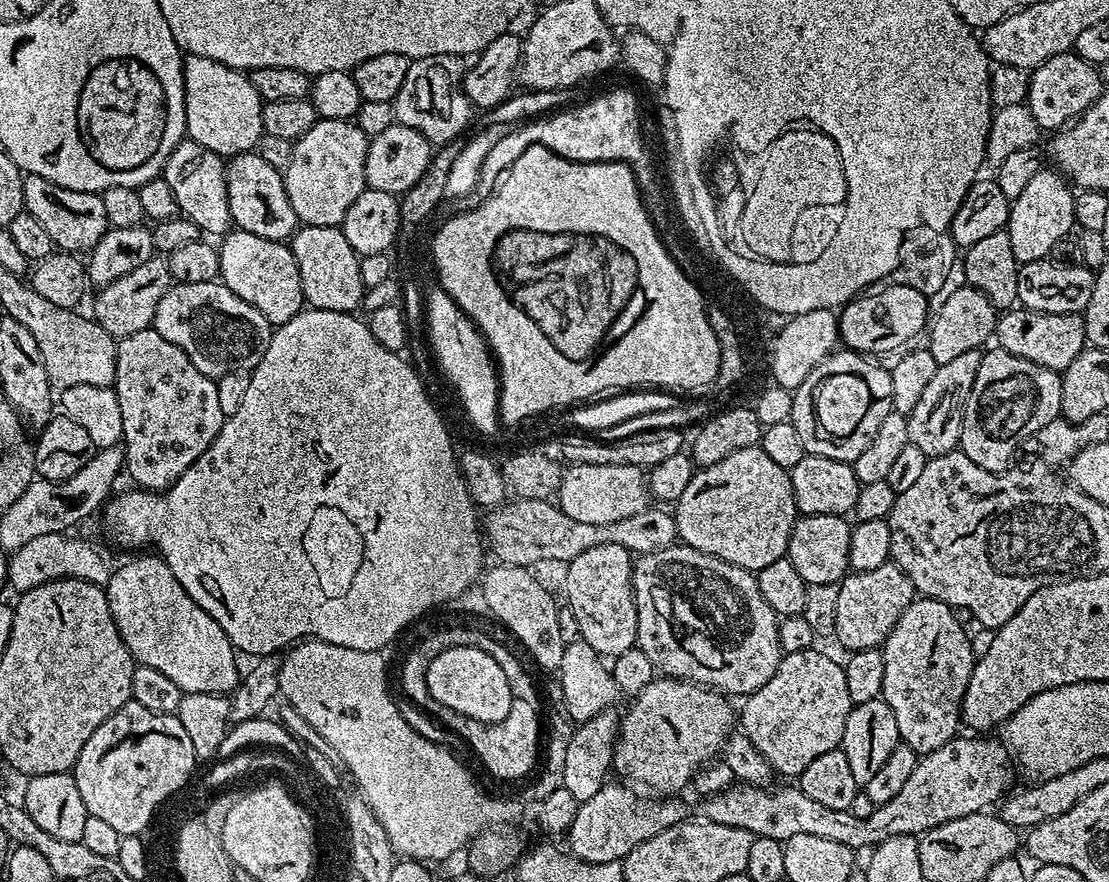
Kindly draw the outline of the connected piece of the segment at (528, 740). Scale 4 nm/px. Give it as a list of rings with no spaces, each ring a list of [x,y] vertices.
[[[436,636],[436,640],[423,640],[415,645],[408,652],[408,657],[404,660],[404,665],[400,668],[400,684],[404,687],[403,694],[417,708],[423,709],[439,725],[443,725],[449,732],[453,732],[461,741],[472,747],[474,755],[480,759],[480,764],[492,776],[497,776],[500,780],[520,780],[528,771],[531,773],[538,764],[538,753],[542,748],[542,720],[536,713],[536,704],[522,702],[513,699],[510,706],[510,714],[502,718],[502,722],[487,724],[478,722],[474,718],[466,718],[458,714],[458,710],[450,710],[450,706],[442,706],[432,697],[430,690],[424,692],[424,685],[420,684],[420,652],[432,652],[432,648],[440,648],[448,636]]]

